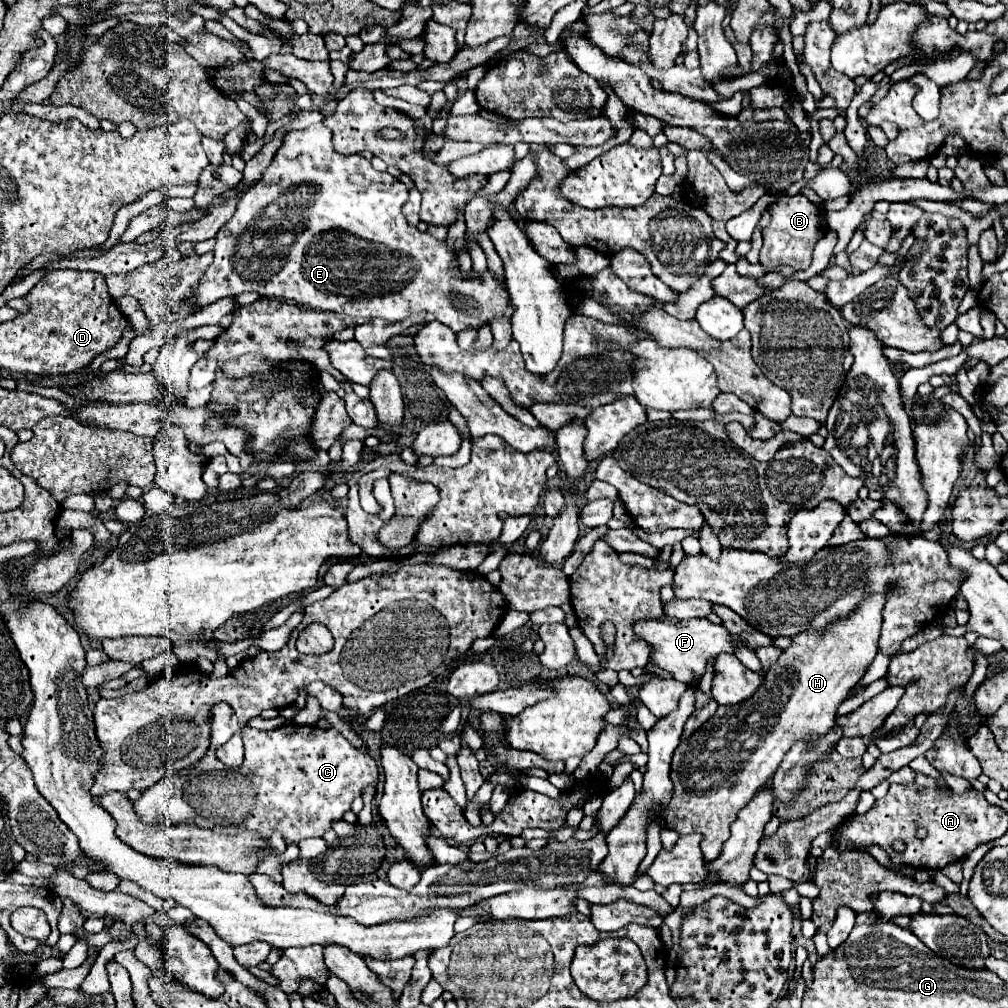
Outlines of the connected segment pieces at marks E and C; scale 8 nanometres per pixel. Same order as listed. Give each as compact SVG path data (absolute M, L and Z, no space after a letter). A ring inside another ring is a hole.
M317 123L317 125L309 125L301 131L287 131L287 135L283 137L283 143L279 147L279 151L275 153L271 165L267 167L267 171L263 173L263 177L251 187L247 189L245 193L239 195L237 199L237 209L233 213L233 219L229 223L225 223L217 237L215 237L215 259L213 263L205 269L205 273L201 275L201 281L199 281L199 287L195 291L195 295L191 297L191 303L195 309L201 309L205 305L211 305L223 297L235 297L235 295L241 295L241 293L249 293L249 291L255 291L263 297L281 297L281 299L287 299L287 301L293 301L293 303L301 303L301 305L309 305L309 307L317 307L317 309L323 309L323 311L333 311L333 313L339 313L339 315L349 315L349 317L367 317L367 319L373 319L373 317L381 317L381 319L387 319L387 321L401 321L405 319L407 315L413 315L421 309L425 309L427 313L435 313L437 321L445 323L447 327L451 327L455 333L467 329L467 327L481 327L483 323L489 323L493 317L497 315L507 315L511 317L513 315L513 305L509 301L509 295L507 291L495 281L495 277L487 271L485 275L473 275L471 281L463 281L459 277L459 269L451 267L451 259L453 259L453 251L449 251L445 247L443 241L437 241L433 239L429 233L421 233L417 227L411 227L407 223L407 219L403 217L401 213L401 207L403 207L403 199L409 197L409 191L407 187L391 177L387 171L375 171L369 163L369 159L365 159L363 155L339 155L333 151L333 145L331 145L331 133L329 129L323 125L323 123ZM273 205L281 211L281 215L275 215L275 217L265 217L265 209Z
M217 703L213 707L213 721L211 721L211 747L209 753L197 761L197 765L171 773L163 777L157 785L143 791L143 795L135 801L135 813L145 825L193 825L199 819L237 819L239 827L243 829L261 829L263 825L275 825L285 836L288 834L287 843L305 839L305 837L323 837L325 831L333 827L333 821L339 821L349 809L353 799L363 797L363 789L369 785L377 785L379 769L375 759L363 751L353 747L337 729L319 729L319 727L301 727L301 725L283 725L273 731L247 731L249 727L241 729L243 745L245 745L245 759L243 765L231 769L223 765L215 751L231 739L237 731L235 713L229 705Z

